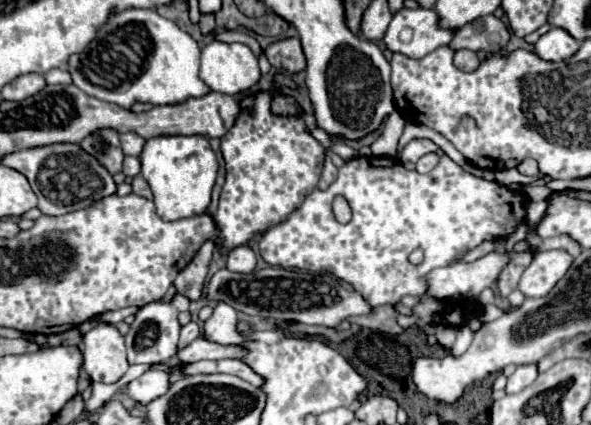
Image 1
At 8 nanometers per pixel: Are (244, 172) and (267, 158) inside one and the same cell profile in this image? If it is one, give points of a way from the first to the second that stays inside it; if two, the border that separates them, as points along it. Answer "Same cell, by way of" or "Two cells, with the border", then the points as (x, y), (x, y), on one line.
Same cell, by way of (249, 171), (264, 167)

